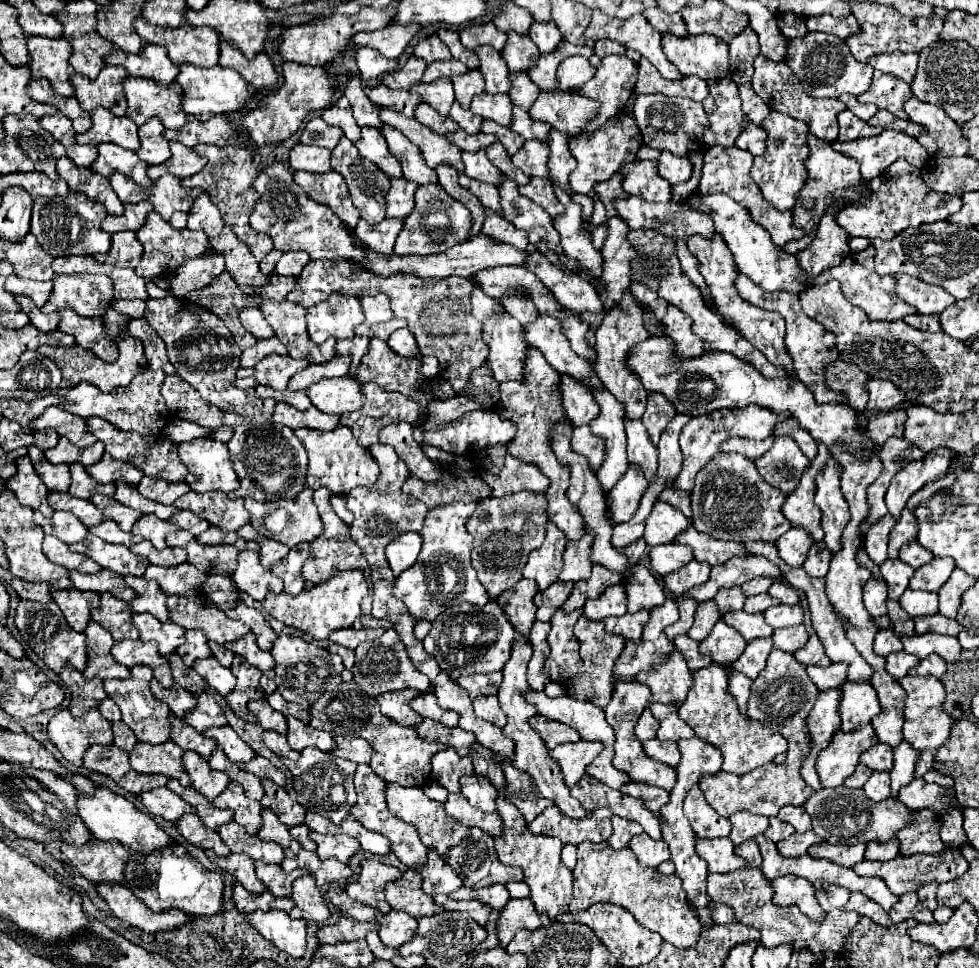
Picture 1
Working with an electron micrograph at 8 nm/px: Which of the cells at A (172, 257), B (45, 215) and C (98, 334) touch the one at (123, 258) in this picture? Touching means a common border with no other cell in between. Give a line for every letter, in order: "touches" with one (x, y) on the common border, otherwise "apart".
A: touches (142, 249)
B: touches (107, 250)
C: apart

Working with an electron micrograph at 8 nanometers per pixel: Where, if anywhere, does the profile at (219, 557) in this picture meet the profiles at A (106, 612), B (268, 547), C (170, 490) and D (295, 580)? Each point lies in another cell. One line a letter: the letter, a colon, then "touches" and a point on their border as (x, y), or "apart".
A: apart
B: apart
C: apart
D: apart

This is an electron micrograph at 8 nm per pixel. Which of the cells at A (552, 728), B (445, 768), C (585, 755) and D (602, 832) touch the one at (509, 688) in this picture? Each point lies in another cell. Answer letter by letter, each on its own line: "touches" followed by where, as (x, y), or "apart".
A: touches (542, 738)
B: apart
C: touches (560, 770)
D: touches (568, 815)

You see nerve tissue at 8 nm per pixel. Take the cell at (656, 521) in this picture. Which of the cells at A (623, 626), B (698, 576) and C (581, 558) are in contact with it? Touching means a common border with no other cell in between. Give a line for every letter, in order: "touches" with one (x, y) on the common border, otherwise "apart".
A: apart
B: apart
C: apart

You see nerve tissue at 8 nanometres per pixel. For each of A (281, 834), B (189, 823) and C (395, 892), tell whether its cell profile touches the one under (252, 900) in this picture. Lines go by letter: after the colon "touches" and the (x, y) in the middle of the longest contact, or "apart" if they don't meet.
A: apart
B: apart
C: apart

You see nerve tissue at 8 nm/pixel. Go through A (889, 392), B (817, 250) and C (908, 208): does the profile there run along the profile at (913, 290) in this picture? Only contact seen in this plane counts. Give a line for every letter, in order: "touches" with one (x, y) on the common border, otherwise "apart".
A: apart
B: apart
C: apart

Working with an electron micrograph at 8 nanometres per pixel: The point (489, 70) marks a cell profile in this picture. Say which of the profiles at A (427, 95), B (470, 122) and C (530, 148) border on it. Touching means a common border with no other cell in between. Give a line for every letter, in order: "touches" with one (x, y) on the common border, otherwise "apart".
A: apart
B: apart
C: apart

